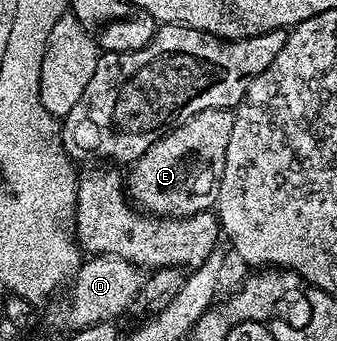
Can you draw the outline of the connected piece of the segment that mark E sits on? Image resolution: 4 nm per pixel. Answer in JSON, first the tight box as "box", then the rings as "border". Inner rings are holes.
{"box":[129,109,234,216],"border":[[[233,109],[205,110],[192,115],[189,120],[156,140],[156,144],[152,144],[152,148],[144,151],[137,162],[129,167],[129,197],[139,207],[150,212],[163,210],[166,216],[209,211],[218,201],[218,185],[224,176],[224,160],[228,156],[228,140],[232,137],[234,115]]]}

